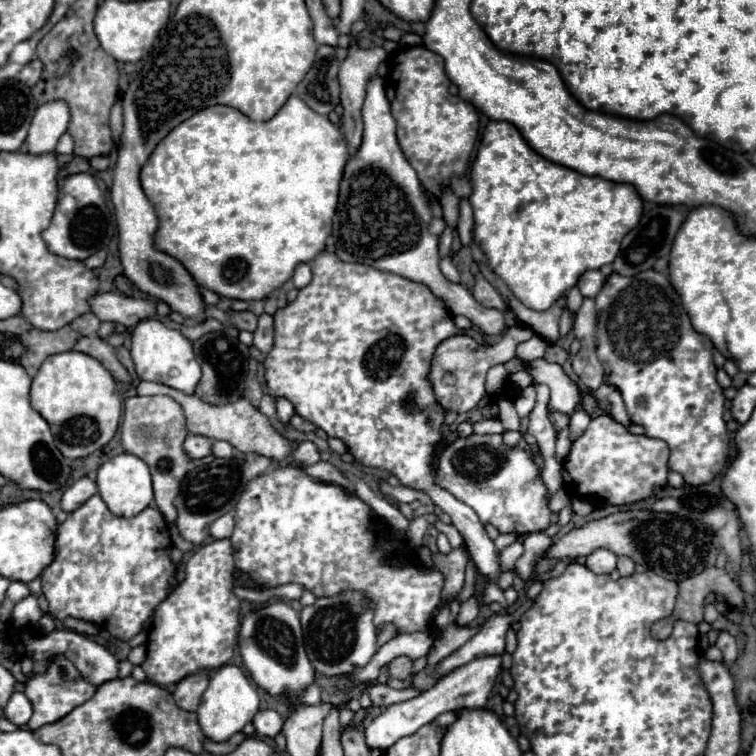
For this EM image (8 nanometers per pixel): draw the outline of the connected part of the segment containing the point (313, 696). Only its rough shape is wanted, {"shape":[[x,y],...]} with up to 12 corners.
{"shape":[[312,684],[300,698],[304,704],[322,704],[318,684]]}

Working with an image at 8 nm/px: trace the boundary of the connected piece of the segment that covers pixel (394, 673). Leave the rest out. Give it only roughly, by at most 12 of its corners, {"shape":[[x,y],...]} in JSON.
{"shape":[[396,658],[389,665],[389,677],[398,680],[410,678],[412,660]]}

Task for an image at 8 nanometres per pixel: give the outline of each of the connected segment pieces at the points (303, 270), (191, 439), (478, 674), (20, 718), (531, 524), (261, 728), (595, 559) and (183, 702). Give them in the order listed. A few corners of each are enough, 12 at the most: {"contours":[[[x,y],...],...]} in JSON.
{"contours":[[[308,264],[296,268],[292,282],[300,288],[308,286],[312,280]],[[188,436],[184,452],[188,458],[210,454],[210,438]],[[500,656],[456,668],[366,730],[386,750],[442,712],[486,708]],[[14,692],[4,716],[16,726],[26,726],[32,712],[30,702]],[[502,436],[458,438],[436,484],[500,532],[550,524],[540,468]],[[260,710],[254,728],[274,738],[282,732],[284,718],[276,710]],[[606,550],[586,556],[586,568],[610,574],[616,568],[614,552]],[[192,674],[172,692],[178,708],[196,710],[208,678]]]}

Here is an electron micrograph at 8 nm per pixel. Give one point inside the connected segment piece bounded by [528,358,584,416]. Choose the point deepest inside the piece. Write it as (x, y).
(565, 396)

